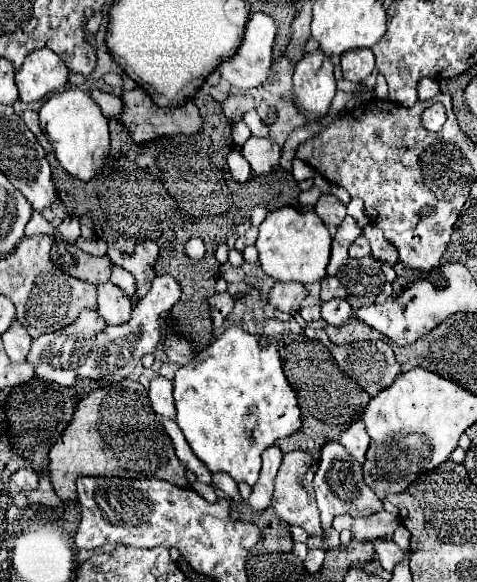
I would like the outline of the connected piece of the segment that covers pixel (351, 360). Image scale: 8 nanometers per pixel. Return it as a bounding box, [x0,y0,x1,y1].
[304,328,400,398]

